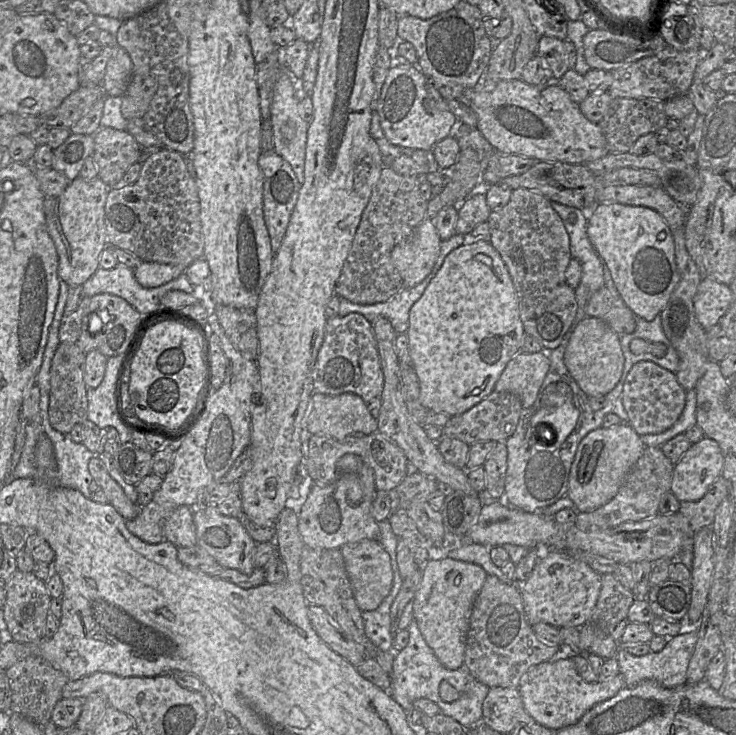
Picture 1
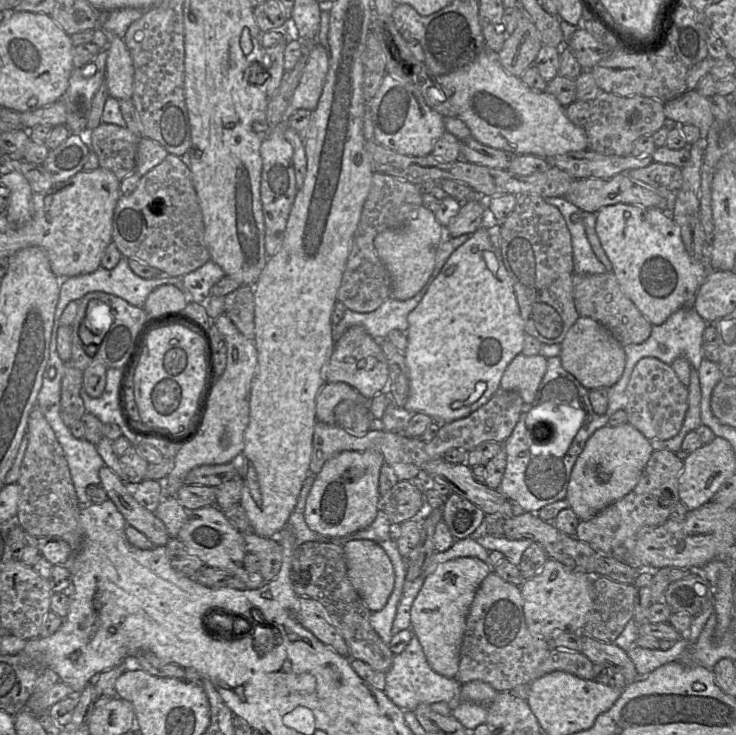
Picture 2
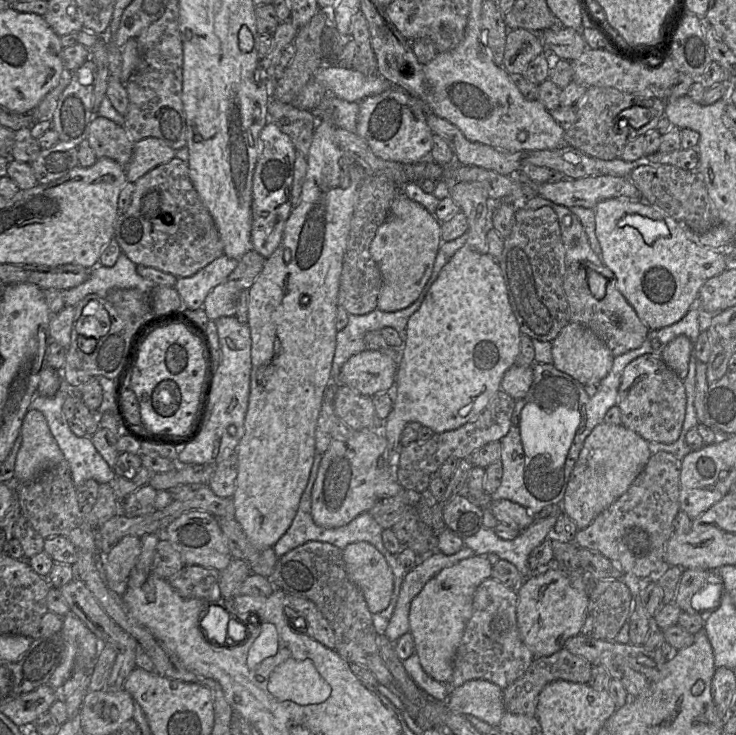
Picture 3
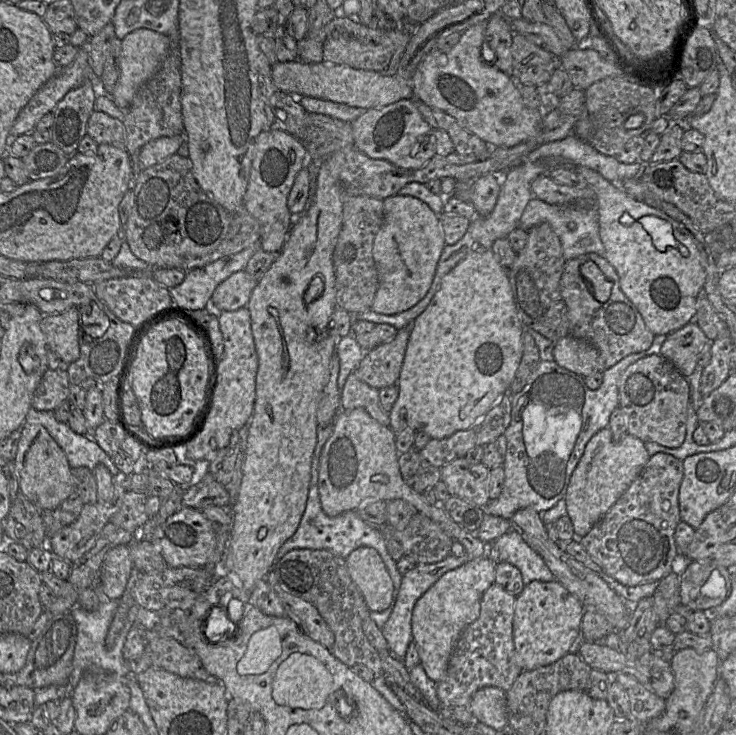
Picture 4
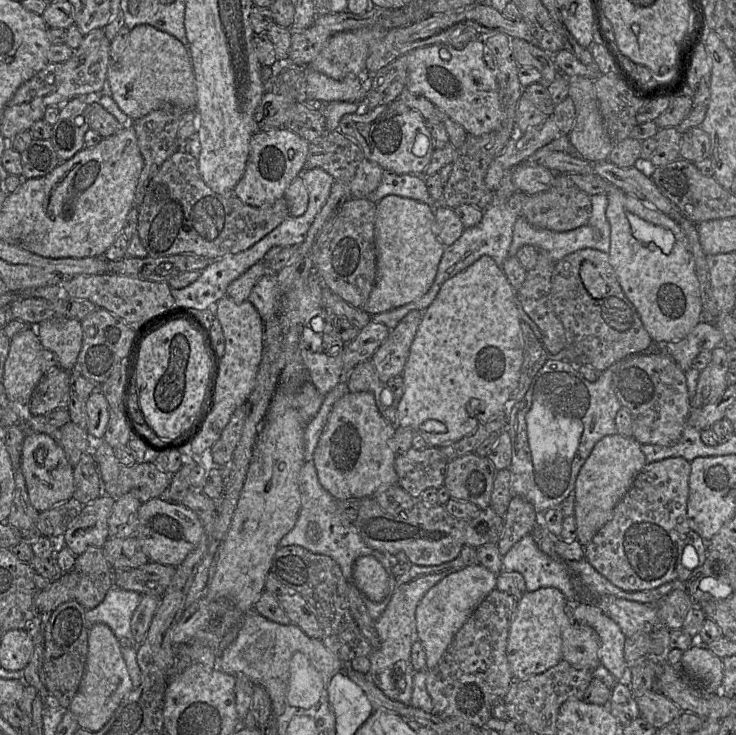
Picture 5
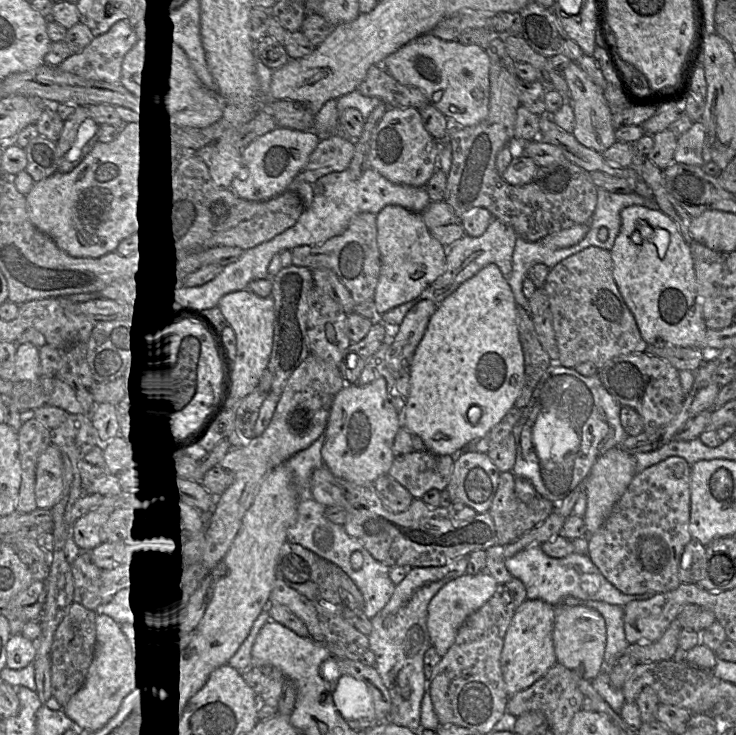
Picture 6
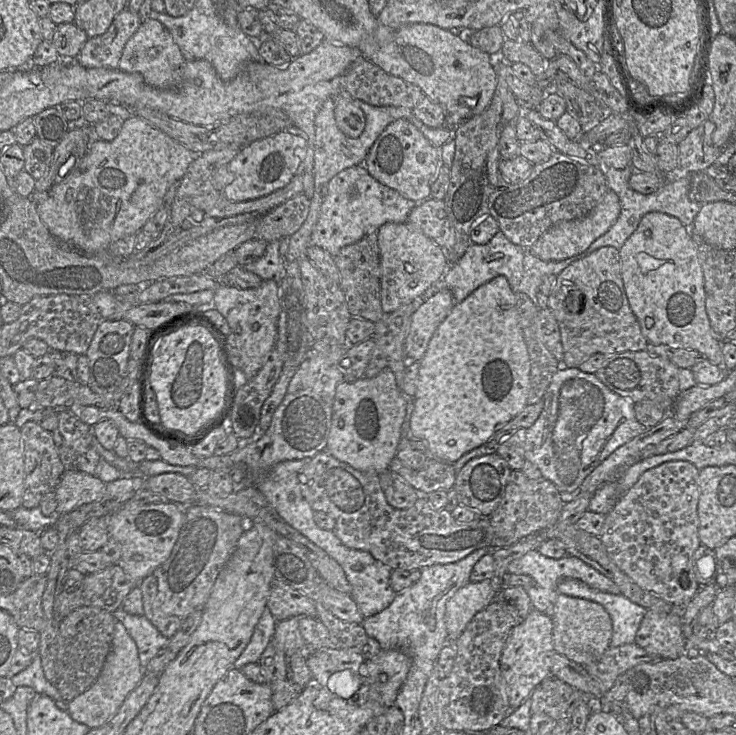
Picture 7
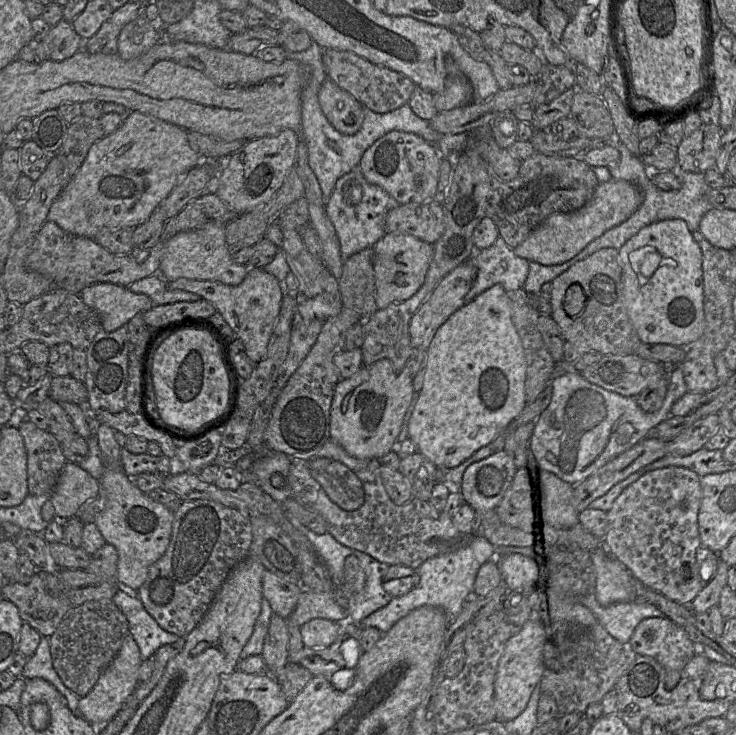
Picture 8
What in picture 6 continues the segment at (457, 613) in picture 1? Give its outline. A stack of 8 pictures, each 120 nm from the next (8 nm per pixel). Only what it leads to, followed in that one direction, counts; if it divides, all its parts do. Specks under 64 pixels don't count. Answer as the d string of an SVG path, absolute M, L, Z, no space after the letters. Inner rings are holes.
M488 572L477 575L464 575L445 584L431 599L428 605L427 628L431 645L443 657L453 644L459 628L466 618L482 607L495 593L497 581Z

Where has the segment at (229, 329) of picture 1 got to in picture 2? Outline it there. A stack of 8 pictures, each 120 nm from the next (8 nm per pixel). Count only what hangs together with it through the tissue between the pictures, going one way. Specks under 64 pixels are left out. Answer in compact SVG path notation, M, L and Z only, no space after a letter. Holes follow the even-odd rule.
M241 285L224 296L224 314L248 339L255 339L253 287Z

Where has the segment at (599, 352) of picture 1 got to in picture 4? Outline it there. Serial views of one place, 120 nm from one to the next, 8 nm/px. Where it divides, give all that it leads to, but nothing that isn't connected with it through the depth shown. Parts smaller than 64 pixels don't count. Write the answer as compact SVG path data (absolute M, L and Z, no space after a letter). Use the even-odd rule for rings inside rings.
M570 334L554 343L553 356L560 367L582 377L605 371L598 350L590 343Z

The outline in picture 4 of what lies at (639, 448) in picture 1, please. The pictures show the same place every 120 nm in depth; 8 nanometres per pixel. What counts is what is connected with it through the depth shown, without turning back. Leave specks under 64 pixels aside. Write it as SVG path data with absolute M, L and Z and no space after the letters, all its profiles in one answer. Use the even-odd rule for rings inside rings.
M609 427L601 429L588 441L564 497L567 516L574 526L576 539L587 535L601 520L629 488L649 459L650 455L640 439L626 433L621 441L614 441Z

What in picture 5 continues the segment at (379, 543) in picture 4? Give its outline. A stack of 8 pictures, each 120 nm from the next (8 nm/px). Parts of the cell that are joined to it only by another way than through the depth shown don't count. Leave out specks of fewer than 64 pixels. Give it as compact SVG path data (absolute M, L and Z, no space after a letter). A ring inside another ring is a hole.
M339 382L324 396L323 403L317 414L305 425L304 461L299 474L301 508L294 527L281 539L279 548L298 545L314 554L329 556L339 565L344 577L348 581L352 581L353 565L357 558L369 555L374 556L383 565L389 577L389 592L383 601L376 603L365 598L369 615L376 621L380 618L394 595L397 577L393 573L393 567L398 561L393 555L374 550L364 542L355 524L346 519L342 514L340 501L334 498L320 484L314 464L314 452L327 425L329 415L335 403L348 392L347 383Z

